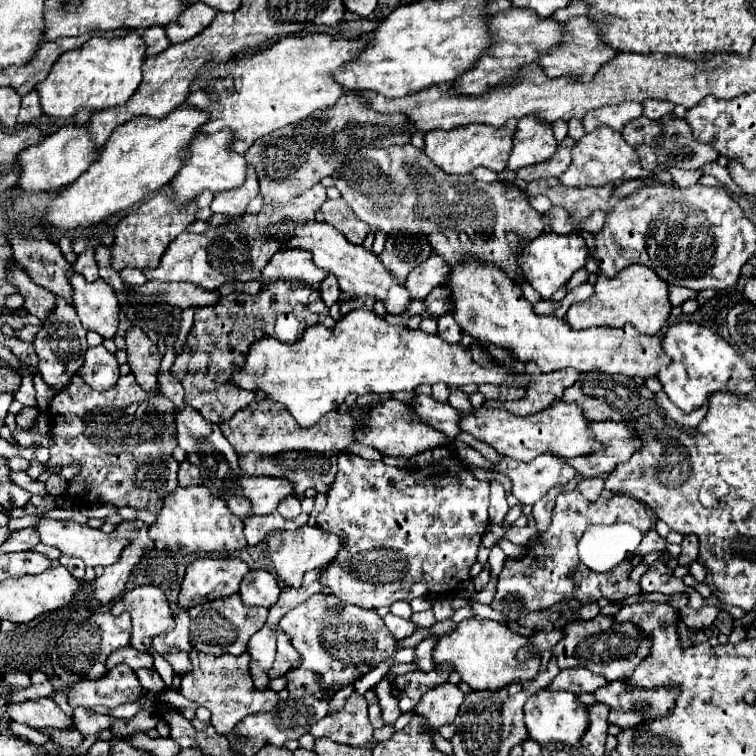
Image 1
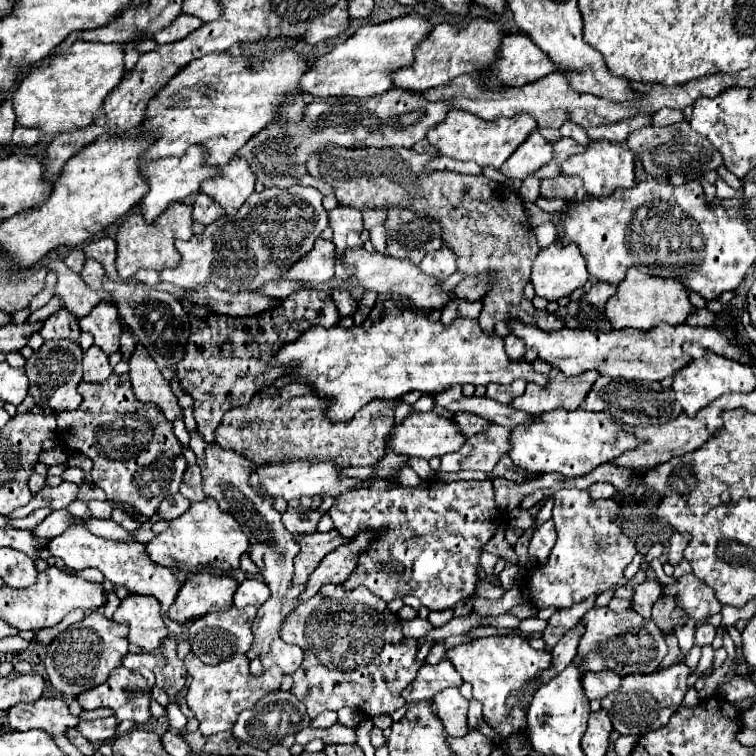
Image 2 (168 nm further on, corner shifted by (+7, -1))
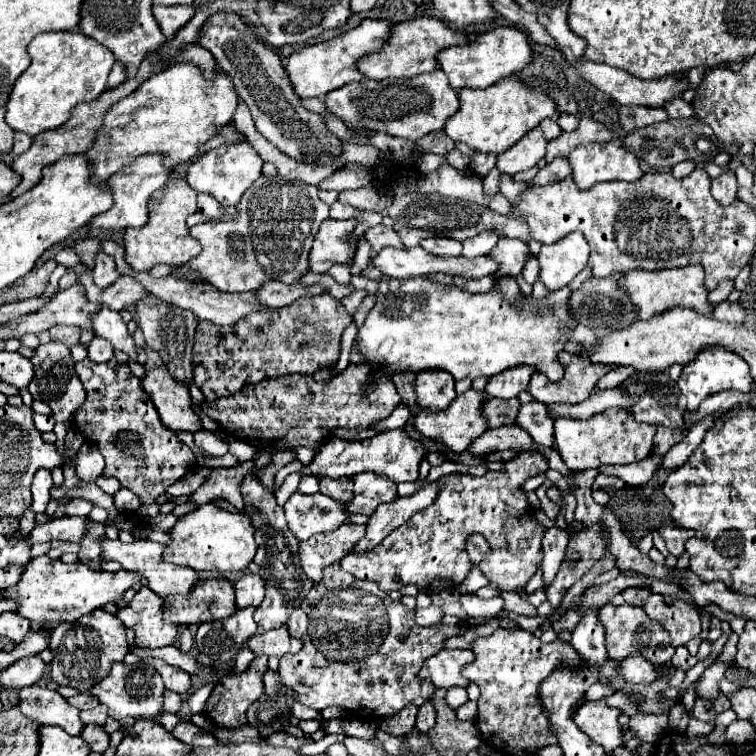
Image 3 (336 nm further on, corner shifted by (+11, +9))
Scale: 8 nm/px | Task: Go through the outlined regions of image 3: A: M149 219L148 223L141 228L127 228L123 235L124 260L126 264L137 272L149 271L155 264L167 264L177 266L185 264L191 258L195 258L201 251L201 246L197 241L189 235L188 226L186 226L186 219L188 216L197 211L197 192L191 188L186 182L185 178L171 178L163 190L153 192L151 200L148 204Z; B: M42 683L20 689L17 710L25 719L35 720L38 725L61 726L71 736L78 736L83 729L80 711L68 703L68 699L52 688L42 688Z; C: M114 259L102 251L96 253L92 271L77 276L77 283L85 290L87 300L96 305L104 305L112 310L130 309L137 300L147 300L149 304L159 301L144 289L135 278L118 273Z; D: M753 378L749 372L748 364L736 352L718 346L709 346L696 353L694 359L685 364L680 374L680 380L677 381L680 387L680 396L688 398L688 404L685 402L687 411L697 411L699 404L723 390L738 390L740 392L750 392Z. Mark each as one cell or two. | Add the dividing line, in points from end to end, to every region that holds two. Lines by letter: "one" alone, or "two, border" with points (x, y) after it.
A: one
B: one
C: two, border (91, 272), (92, 279), (101, 288), (106, 287), (120, 276)
D: one

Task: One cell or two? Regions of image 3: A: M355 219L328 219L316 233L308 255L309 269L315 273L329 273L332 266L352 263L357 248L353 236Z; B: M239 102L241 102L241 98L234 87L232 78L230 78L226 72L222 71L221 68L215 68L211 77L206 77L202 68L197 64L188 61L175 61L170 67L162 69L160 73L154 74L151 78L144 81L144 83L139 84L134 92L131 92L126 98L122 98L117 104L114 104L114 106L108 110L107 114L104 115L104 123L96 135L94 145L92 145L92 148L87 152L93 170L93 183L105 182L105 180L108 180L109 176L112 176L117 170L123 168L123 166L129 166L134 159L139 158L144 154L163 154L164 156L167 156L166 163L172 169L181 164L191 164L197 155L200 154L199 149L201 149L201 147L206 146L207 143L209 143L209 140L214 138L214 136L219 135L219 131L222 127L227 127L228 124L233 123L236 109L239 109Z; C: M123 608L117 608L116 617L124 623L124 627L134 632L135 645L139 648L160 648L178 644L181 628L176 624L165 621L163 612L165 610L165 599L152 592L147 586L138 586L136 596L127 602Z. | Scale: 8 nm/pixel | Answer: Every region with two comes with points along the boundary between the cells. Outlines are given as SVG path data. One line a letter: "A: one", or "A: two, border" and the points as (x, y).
A: one
B: one
C: one

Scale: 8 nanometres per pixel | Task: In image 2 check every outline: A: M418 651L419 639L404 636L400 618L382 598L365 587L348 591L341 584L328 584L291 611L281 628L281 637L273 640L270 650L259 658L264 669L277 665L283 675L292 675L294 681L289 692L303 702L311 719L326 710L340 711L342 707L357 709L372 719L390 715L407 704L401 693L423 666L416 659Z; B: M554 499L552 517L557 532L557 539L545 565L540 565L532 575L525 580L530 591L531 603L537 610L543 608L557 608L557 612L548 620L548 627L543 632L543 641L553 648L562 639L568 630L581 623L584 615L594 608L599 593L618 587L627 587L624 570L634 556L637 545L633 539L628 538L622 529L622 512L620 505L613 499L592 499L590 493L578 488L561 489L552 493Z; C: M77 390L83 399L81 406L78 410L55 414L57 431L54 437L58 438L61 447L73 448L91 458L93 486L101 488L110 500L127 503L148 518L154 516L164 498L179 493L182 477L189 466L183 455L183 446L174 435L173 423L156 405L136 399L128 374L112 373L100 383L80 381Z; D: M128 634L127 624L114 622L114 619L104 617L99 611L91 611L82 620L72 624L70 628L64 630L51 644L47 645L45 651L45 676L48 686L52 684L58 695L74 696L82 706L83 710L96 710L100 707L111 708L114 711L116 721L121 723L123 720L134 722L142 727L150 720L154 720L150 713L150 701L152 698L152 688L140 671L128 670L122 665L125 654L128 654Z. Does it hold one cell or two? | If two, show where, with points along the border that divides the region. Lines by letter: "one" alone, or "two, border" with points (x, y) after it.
A: two, border (280, 637), (288, 642), (295, 643), (302, 650), (302, 660), (292, 674)
B: two, border (598, 593), (592, 593), (582, 601), (558, 610)
C: one
D: two, border (121, 665), (105, 681), (75, 697)

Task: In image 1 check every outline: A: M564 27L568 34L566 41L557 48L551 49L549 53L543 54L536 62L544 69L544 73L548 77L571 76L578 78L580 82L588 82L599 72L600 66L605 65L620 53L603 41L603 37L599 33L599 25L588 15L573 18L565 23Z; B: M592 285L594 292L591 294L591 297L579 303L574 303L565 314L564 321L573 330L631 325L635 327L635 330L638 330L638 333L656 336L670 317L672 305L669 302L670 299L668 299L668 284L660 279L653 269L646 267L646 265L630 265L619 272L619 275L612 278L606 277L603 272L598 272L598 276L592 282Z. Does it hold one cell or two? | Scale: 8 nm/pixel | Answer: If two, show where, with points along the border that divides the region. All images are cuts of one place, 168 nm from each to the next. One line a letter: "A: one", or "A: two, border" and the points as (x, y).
A: one
B: one

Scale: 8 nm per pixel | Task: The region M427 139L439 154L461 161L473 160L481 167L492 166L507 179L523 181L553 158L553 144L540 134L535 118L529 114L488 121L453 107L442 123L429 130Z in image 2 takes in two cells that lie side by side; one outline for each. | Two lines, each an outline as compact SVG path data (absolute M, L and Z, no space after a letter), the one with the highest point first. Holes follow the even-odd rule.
M453 107L446 118L438 126L433 126L427 135L430 144L439 154L456 160L472 161L482 166L492 166L499 169L513 152L525 142L526 138L539 129L535 118L529 114L520 114L515 117L500 117L496 120L483 120L462 110Z
M534 130L525 142L518 146L512 156L500 166L499 170L507 179L523 181L526 177L537 172L553 158L553 144Z

